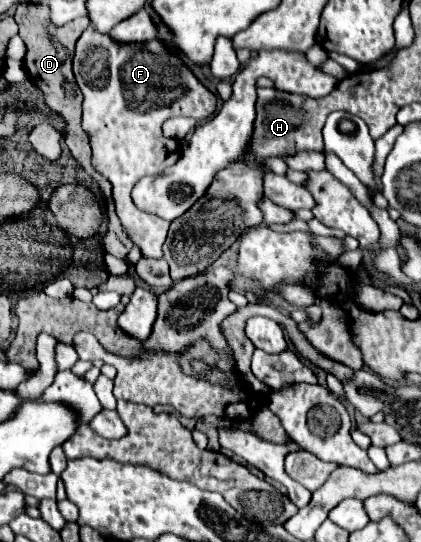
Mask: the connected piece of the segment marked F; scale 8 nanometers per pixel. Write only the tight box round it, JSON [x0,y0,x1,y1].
[74,26,216,260]

